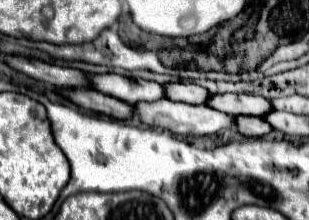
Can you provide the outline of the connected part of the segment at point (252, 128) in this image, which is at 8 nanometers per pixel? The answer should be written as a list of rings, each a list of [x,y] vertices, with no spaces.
[[[238,116],[236,130],[244,136],[264,136],[264,134],[272,132],[274,128],[266,126],[266,122],[262,122],[262,118],[258,118],[258,116]]]

